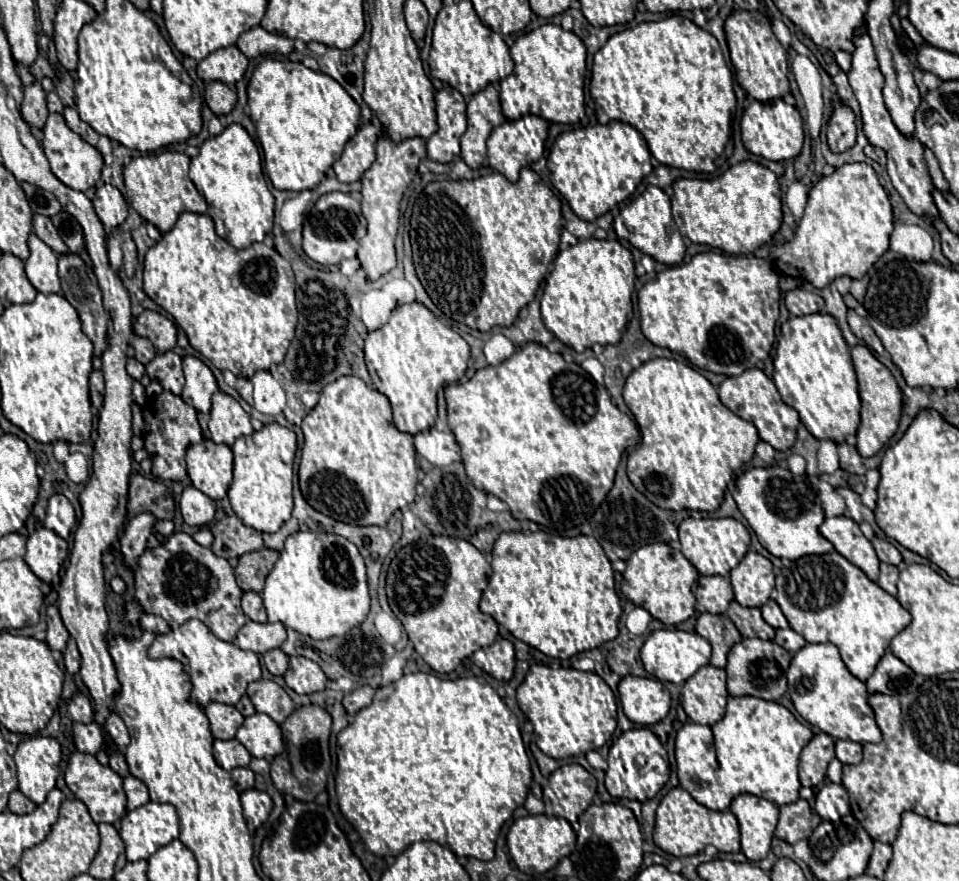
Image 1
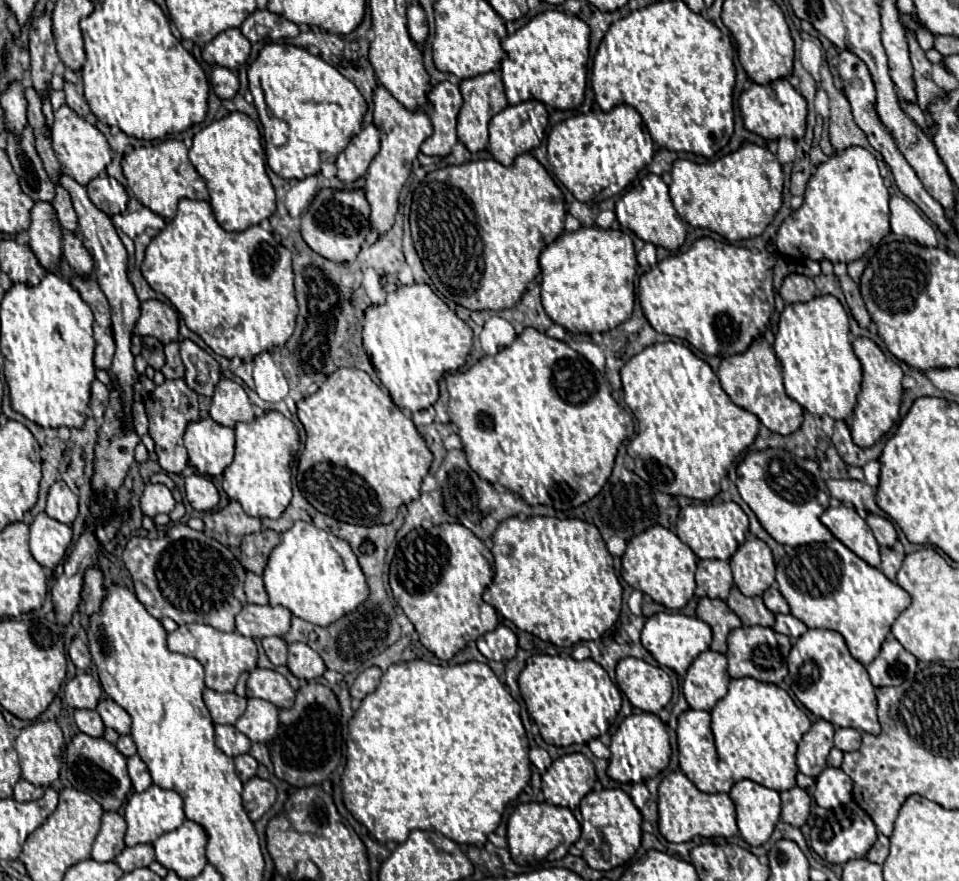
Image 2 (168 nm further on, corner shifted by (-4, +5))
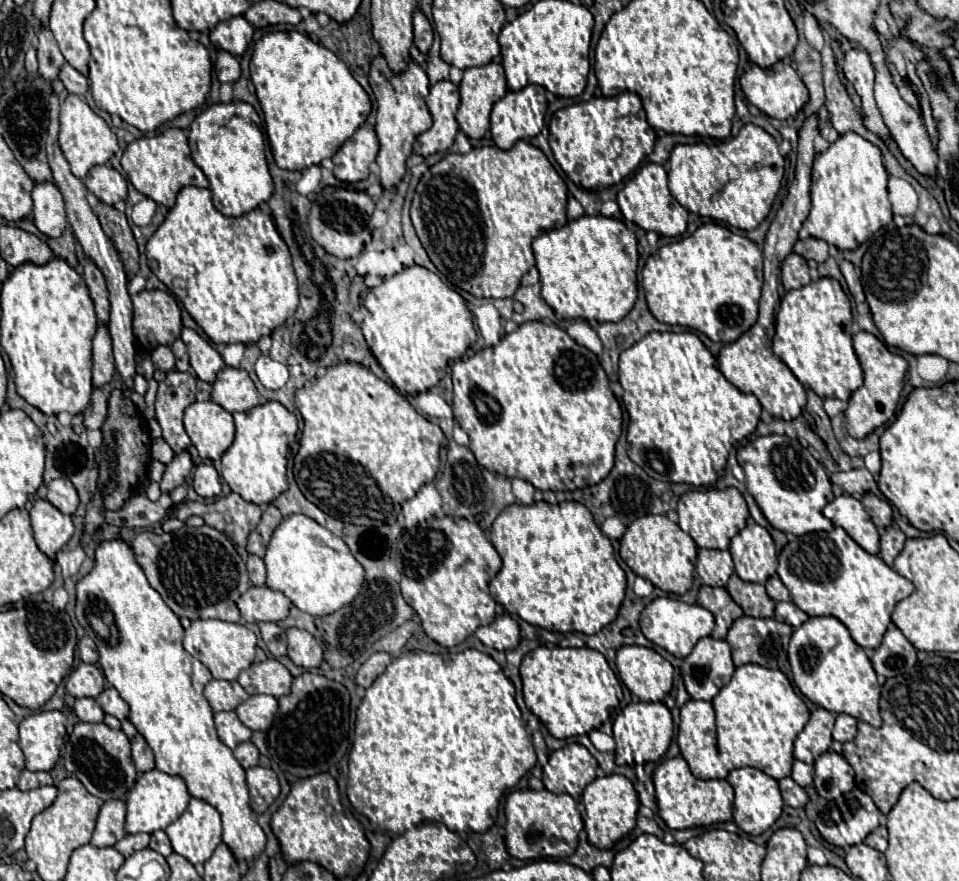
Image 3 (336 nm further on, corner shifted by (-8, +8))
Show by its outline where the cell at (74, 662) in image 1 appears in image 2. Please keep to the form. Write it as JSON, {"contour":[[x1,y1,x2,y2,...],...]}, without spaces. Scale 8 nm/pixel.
{"contour":[[81,638,73,640,73,644,69,648,69,658,79,670,85,670,91,664,91,652,89,652,89,648,85,646,85,642]]}

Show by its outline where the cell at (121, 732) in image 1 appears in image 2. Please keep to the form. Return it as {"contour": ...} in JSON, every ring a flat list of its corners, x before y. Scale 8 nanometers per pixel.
{"contour":[[111,698,101,700,99,706,97,706,97,712,99,712,101,720,105,722,105,726,115,730,117,734,129,734,131,732,131,718,129,718,129,714,121,706,117,706]]}

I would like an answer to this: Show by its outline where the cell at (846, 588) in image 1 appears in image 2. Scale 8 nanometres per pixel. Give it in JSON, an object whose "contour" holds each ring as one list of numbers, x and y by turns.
{"contour":[[837,538,823,544,807,544,785,550,787,554,777,564,777,584,791,608,791,614,807,628,839,632,855,660,863,666,873,662,897,616,911,606,909,594,891,582,881,570,869,566,853,554]]}

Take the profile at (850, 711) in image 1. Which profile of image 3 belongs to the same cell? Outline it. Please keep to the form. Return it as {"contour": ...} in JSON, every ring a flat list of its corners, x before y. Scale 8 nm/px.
{"contour":[[809,617,797,627,789,641,789,663,795,685,809,701,827,711,847,713,867,721,873,727,881,725,881,685,877,683,875,669,871,667,865,649,851,639,849,629,837,617]]}

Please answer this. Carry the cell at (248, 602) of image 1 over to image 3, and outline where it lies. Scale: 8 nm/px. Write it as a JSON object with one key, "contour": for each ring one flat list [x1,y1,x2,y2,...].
{"contour":[[249,555,247,559,247,571,249,571,249,579,253,585,261,587,265,585,265,563,261,557,257,555]]}

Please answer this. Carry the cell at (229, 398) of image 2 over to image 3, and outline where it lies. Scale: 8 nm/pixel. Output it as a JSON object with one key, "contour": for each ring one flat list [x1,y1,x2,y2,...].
{"contour":[[225,367,223,371,219,371,213,383,211,399,229,413,247,411,259,405,257,389,249,373,245,369,233,369,233,367]]}

